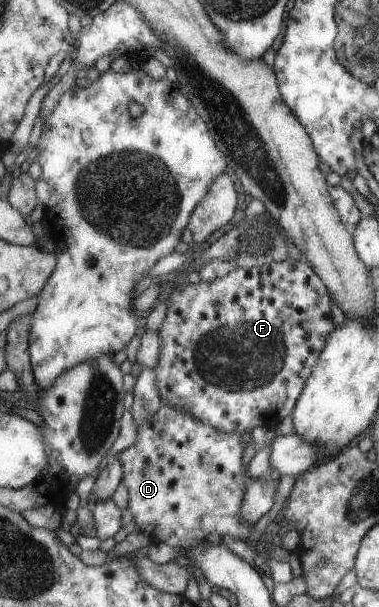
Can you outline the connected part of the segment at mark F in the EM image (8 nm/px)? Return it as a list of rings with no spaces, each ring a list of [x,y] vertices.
[[[287,258],[258,267],[243,268],[235,266],[225,276],[208,281],[200,280],[197,283],[185,282],[179,285],[166,300],[165,317],[158,328],[158,337],[160,338],[159,354],[157,364],[152,369],[155,372],[155,386],[160,400],[173,407],[181,407],[198,421],[203,421],[213,428],[218,428],[221,432],[238,435],[243,434],[245,430],[255,428],[255,426],[265,426],[265,418],[269,418],[275,412],[277,412],[277,422],[283,416],[287,416],[291,412],[291,406],[295,406],[305,379],[309,376],[315,361],[320,356],[320,352],[324,350],[328,336],[332,334],[331,328],[333,328],[333,324],[331,324],[331,308],[329,308],[330,294],[327,294],[326,286],[321,284],[322,280],[319,280],[315,273],[305,260],[298,261],[297,259]]]

